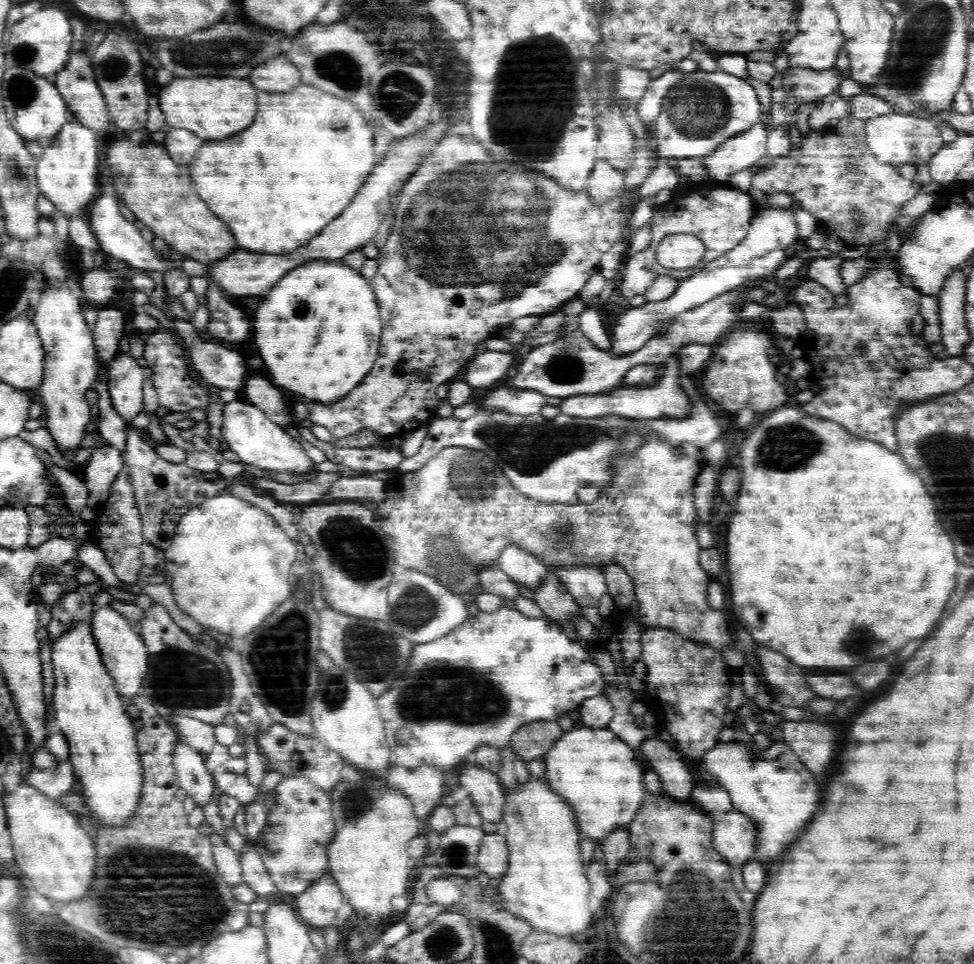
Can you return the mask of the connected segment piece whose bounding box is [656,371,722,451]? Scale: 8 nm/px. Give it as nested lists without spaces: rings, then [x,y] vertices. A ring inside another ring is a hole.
[[[681,371],[680,380],[684,392],[693,402],[691,413],[685,416],[664,416],[664,418],[656,419],[656,428],[660,428],[660,432],[668,436],[667,444],[674,451],[689,444],[704,448],[706,444],[720,439],[720,434],[722,434],[720,423],[700,399],[692,377],[693,375]]]

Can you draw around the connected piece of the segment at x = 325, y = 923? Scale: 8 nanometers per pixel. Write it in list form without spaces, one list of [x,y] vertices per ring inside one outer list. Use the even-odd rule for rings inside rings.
[[[324,873],[304,892],[296,895],[296,912],[310,928],[325,929],[333,925],[343,900],[336,879],[330,873]]]

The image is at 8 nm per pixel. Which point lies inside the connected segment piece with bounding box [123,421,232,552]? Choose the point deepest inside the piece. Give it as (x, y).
(163, 491)

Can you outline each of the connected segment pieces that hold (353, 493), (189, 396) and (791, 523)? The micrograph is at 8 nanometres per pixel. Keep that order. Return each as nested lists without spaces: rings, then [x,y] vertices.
[[[357,473],[354,477],[339,477],[328,490],[328,498],[365,500],[380,504],[385,497],[384,481]]]
[[[159,327],[145,338],[143,358],[148,362],[147,372],[153,386],[156,387],[161,413],[168,416],[177,417],[182,412],[206,408],[210,404],[210,392],[190,377],[185,356],[186,349],[170,329]]]
[[[784,406],[784,408],[778,408],[778,410],[776,410],[776,412],[770,412],[770,414],[768,414],[768,416],[766,416],[766,418],[762,418],[762,420],[760,420],[760,424],[756,424],[756,426],[754,426],[754,428],[753,428],[753,427],[752,427],[752,428],[751,428],[751,429],[750,429],[750,434],[748,434],[748,436],[746,436],[746,438],[744,438],[744,442],[742,442],[742,466],[740,466],[740,468],[742,468],[742,474],[744,474],[744,476],[742,476],[742,488],[740,488],[740,494],[738,494],[738,500],[736,500],[736,514],[734,514],[734,516],[732,516],[732,520],[730,520],[730,524],[728,524],[728,536],[726,536],[726,538],[728,538],[728,552],[726,552],[726,556],[728,556],[728,560],[726,560],[726,564],[728,564],[728,574],[730,574],[730,602],[732,602],[732,610],[734,610],[734,614],[736,614],[736,616],[738,616],[738,620],[740,620],[740,622],[742,622],[742,626],[744,626],[744,628],[746,628],[746,622],[750,622],[750,618],[748,618],[748,620],[746,620],[746,618],[744,618],[744,620],[742,620],[742,618],[740,618],[740,614],[742,614],[742,610],[746,610],[746,608],[748,608],[748,606],[752,606],[752,608],[756,608],[756,610],[758,610],[758,620],[760,620],[760,624],[758,624],[758,626],[748,626],[748,632],[750,632],[750,634],[752,634],[752,638],[754,638],[754,640],[756,640],[756,642],[760,642],[760,644],[762,644],[762,646],[768,646],[768,648],[772,648],[772,650],[778,650],[778,652],[780,652],[780,654],[784,654],[784,656],[788,656],[788,658],[790,658],[790,662],[794,662],[794,664],[796,664],[796,665],[798,665],[798,666],[802,666],[802,667],[804,667],[804,668],[807,668],[807,669],[809,669],[809,670],[814,670],[814,668],[836,668],[836,670],[834,670],[834,672],[835,672],[835,671],[837,671],[837,670],[838,670],[838,668],[848,668],[848,666],[856,666],[856,636],[858,636],[858,664],[864,664],[864,662],[868,662],[868,660],[870,660],[870,658],[874,658],[874,654],[890,654],[890,652],[892,652],[892,650],[898,650],[898,648],[902,648],[902,646],[904,646],[904,644],[908,644],[908,642],[910,642],[910,640],[916,640],[916,638],[924,638],[924,636],[928,636],[928,634],[930,634],[930,632],[932,632],[932,630],[934,630],[934,626],[936,626],[936,622],[938,622],[938,618],[940,618],[940,616],[942,616],[942,610],[944,610],[944,608],[946,608],[946,604],[948,604],[948,600],[950,600],[950,596],[952,596],[952,592],[954,592],[954,588],[956,588],[956,566],[958,566],[958,560],[956,560],[956,554],[954,554],[954,546],[952,546],[952,542],[950,542],[950,538],[948,538],[948,534],[946,534],[946,532],[944,532],[944,528],[942,528],[942,526],[940,526],[940,522],[938,522],[938,518],[936,518],[936,510],[934,510],[934,504],[932,504],[932,500],[930,500],[930,496],[928,496],[928,494],[930,494],[930,493],[928,493],[928,492],[926,492],[926,490],[927,490],[927,489],[926,489],[926,487],[925,487],[925,485],[924,485],[924,484],[922,484],[922,482],[923,482],[923,479],[922,479],[922,480],[920,480],[920,478],[922,478],[922,477],[921,477],[921,476],[920,476],[920,475],[919,475],[919,473],[917,473],[917,472],[916,472],[916,471],[915,471],[915,469],[912,469],[912,468],[911,468],[911,467],[910,467],[910,466],[908,466],[908,464],[906,464],[906,462],[904,462],[904,459],[903,459],[903,456],[900,456],[900,455],[899,455],[899,453],[898,453],[898,452],[894,452],[894,451],[891,451],[891,450],[886,450],[886,447],[885,447],[885,446],[882,446],[882,445],[881,445],[881,444],[880,444],[880,443],[876,443],[876,442],[872,442],[872,440],[868,440],[868,439],[863,439],[863,438],[860,438],[860,437],[857,437],[857,436],[852,436],[852,434],[850,434],[850,432],[846,432],[846,430],[844,430],[844,427],[840,427],[840,426],[838,426],[838,425],[837,425],[837,424],[836,424],[836,423],[833,423],[833,422],[832,422],[832,421],[829,421],[829,420],[826,420],[826,419],[821,419],[821,418],[820,418],[820,417],[814,417],[814,418],[812,418],[812,416],[808,416],[808,414],[806,414],[806,412],[804,412],[804,411],[802,411],[802,412],[800,412],[800,410],[801,410],[801,408],[792,408],[792,406]]]

